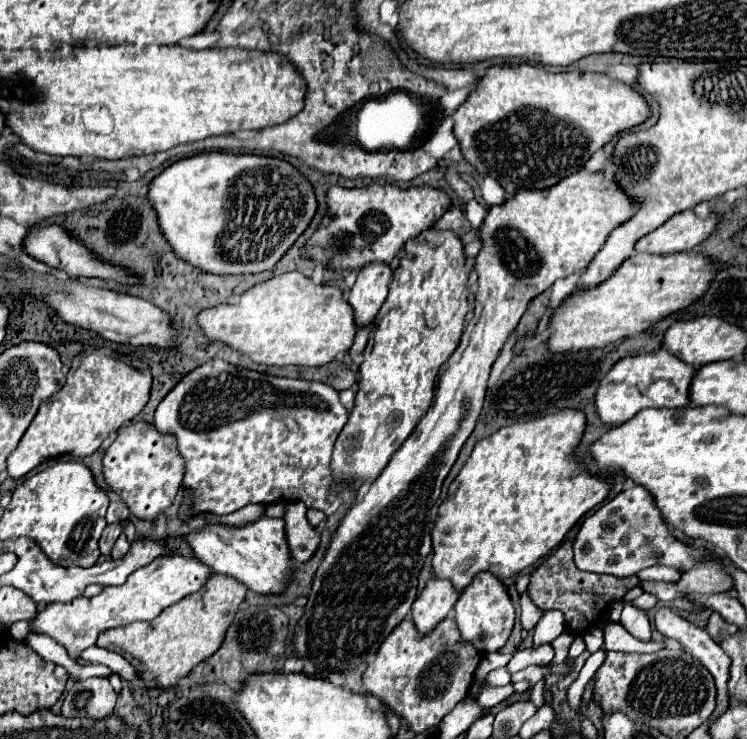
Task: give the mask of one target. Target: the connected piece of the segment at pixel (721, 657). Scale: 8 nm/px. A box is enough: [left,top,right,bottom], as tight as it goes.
[654,608,730,712]

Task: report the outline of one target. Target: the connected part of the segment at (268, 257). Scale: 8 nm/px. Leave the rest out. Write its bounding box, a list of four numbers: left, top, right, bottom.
[148,152,316,276]

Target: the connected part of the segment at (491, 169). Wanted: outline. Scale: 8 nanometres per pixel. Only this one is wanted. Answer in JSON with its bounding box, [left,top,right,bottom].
[452,64,650,194]

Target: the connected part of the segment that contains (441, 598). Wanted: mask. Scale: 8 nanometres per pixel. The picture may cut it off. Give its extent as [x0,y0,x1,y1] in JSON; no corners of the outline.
[412,578,458,634]

